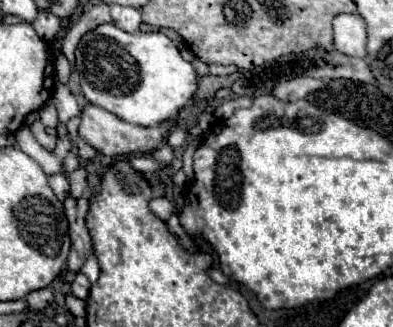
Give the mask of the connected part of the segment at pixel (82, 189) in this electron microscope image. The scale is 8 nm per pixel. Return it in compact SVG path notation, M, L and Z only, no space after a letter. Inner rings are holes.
M79 168L79 170L73 170L73 172L63 172L63 176L71 184L71 196L75 200L79 200L89 190L89 186L87 186L87 174L89 172L85 168Z

